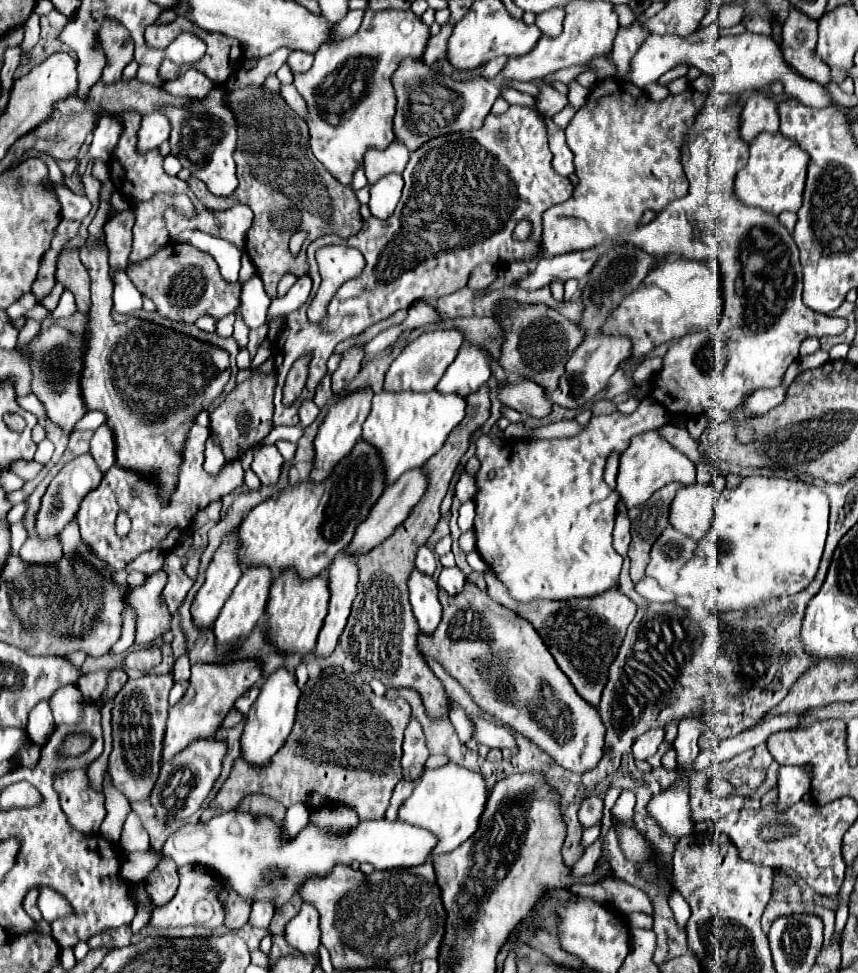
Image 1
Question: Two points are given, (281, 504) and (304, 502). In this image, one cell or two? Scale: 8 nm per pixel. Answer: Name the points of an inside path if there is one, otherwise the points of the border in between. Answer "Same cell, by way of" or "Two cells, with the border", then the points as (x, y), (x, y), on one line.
Same cell, by way of (300, 500)

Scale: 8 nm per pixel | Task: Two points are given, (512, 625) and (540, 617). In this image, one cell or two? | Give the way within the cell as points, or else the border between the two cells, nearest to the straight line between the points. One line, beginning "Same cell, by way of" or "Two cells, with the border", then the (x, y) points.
Two cells, with the border (487, 590), (488, 595), (496, 603), (511, 609), (514, 613), (530, 621), (534, 629), (539, 633), (539, 636), (545, 641), (560, 668)

